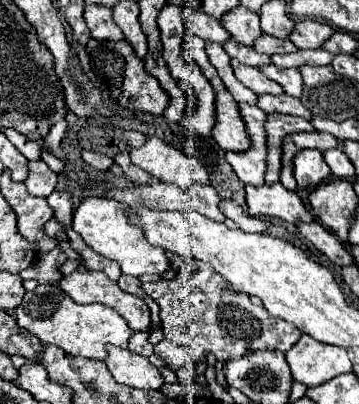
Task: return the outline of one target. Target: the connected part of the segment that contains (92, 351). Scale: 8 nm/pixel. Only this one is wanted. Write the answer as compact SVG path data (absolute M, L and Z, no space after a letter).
M40 284L36 290L26 292L22 304L16 308L16 322L20 328L38 336L42 342L54 344L70 356L92 360L104 360L108 344L128 348L128 338L132 334L126 320L116 310L102 304L76 304L68 294L60 290L58 284Z

